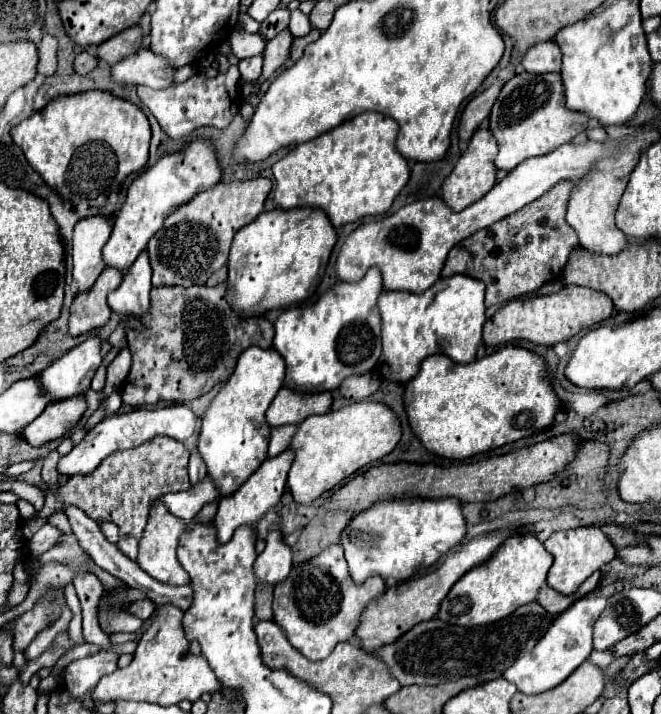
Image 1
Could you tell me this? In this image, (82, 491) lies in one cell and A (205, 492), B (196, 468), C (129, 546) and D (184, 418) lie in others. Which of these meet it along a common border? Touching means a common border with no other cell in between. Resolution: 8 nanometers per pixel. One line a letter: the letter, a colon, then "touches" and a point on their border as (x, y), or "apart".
A: touches (175, 491)
B: touches (187, 468)
C: touches (130, 535)
D: touches (127, 449)

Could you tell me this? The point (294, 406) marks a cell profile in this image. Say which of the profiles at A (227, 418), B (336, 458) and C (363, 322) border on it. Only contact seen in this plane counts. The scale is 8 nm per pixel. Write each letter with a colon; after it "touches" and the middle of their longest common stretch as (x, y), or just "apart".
A: touches (269, 406)
B: touches (312, 415)
C: touches (306, 391)

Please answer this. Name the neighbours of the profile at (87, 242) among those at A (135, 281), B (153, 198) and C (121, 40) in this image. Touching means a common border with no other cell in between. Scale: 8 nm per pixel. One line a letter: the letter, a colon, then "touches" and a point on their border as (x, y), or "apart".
A: apart
B: touches (105, 244)
C: apart

